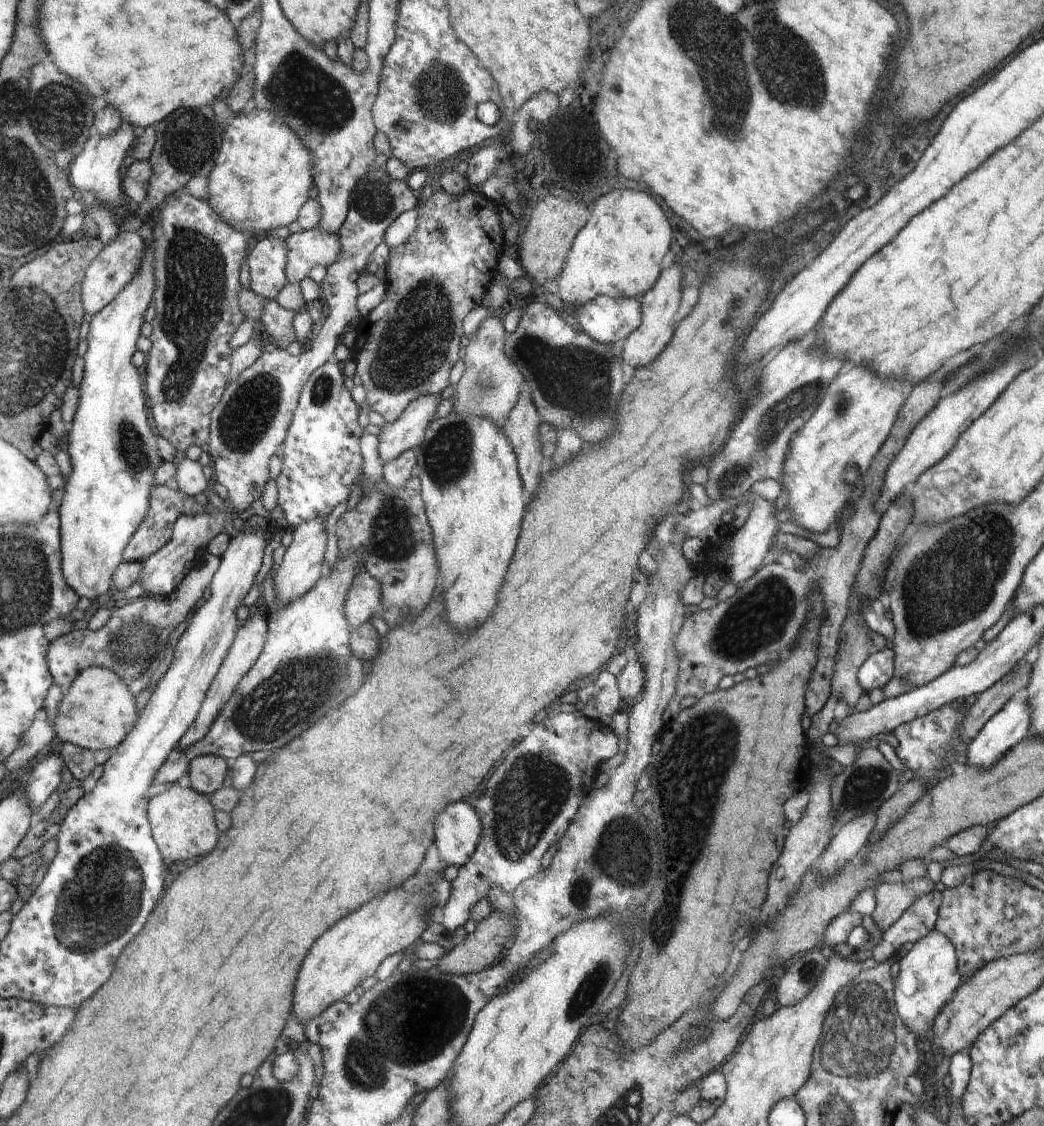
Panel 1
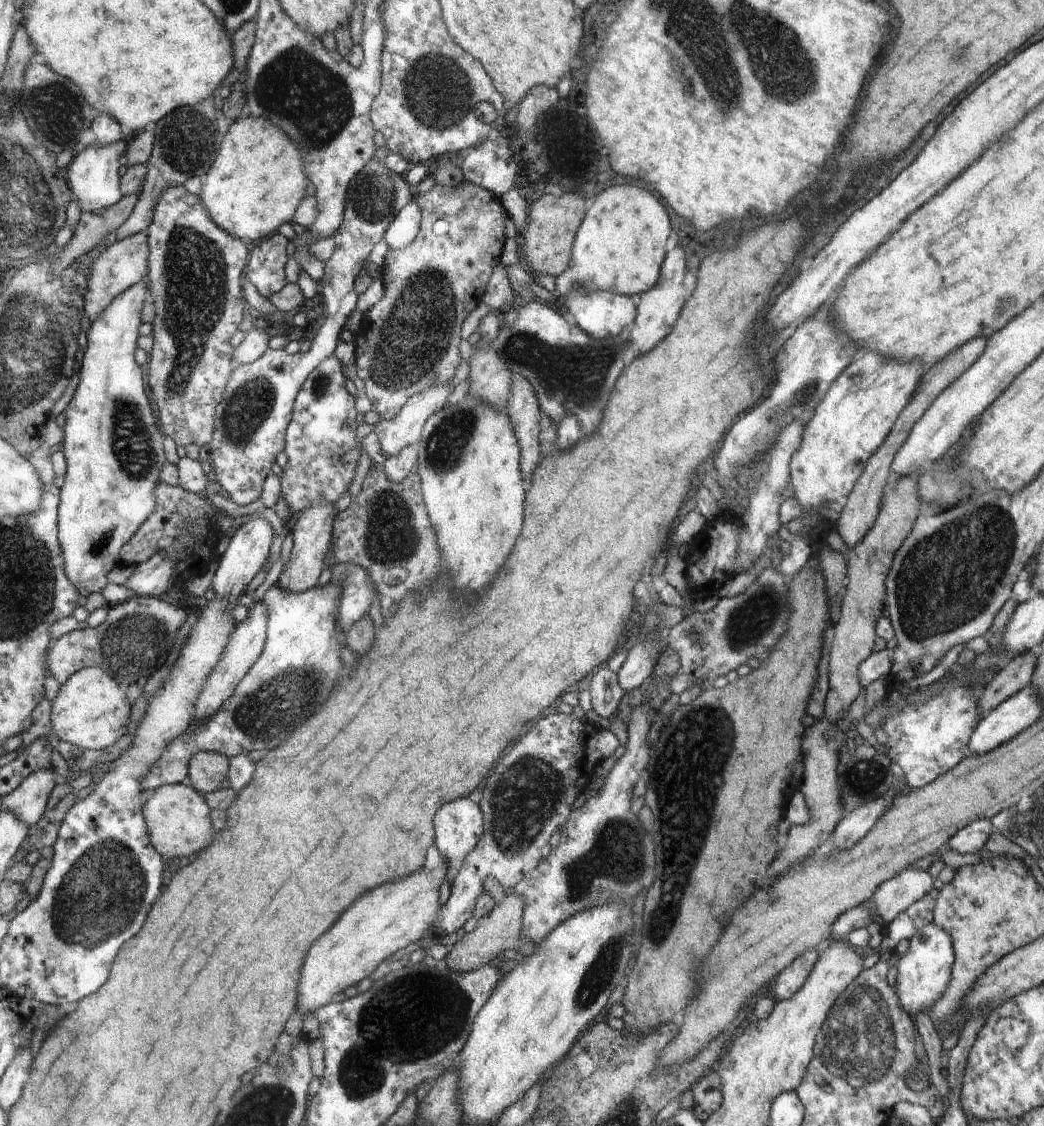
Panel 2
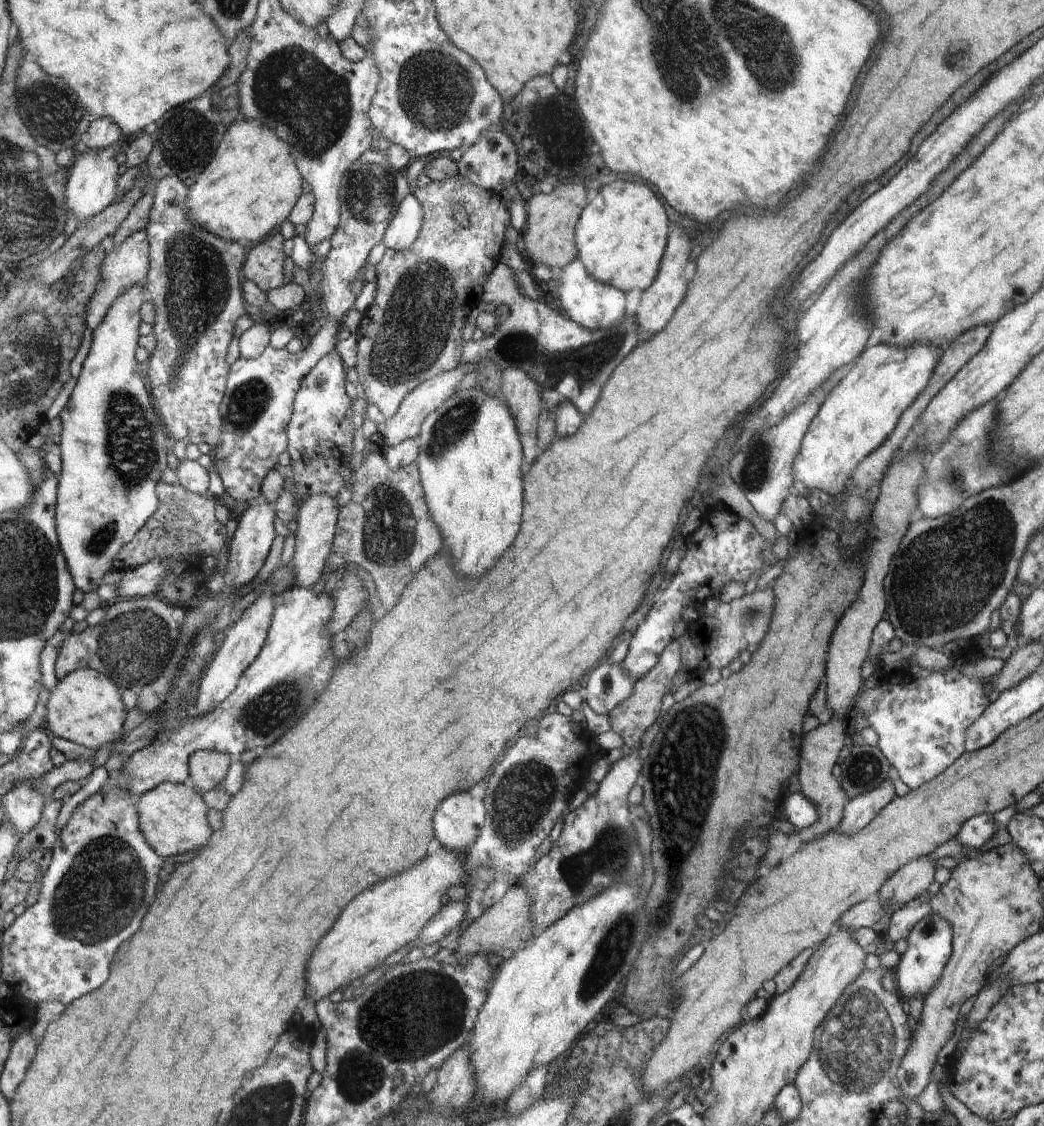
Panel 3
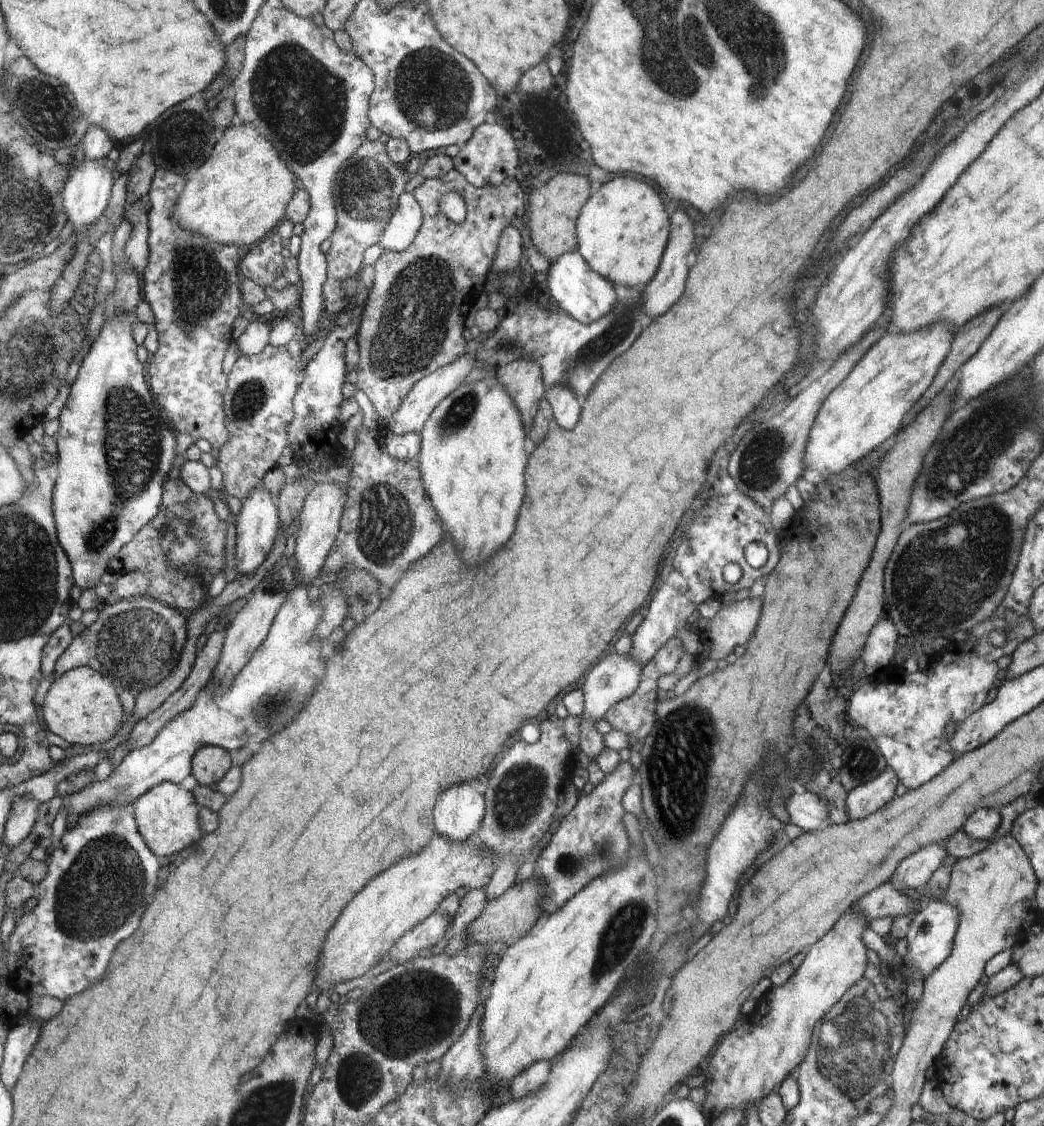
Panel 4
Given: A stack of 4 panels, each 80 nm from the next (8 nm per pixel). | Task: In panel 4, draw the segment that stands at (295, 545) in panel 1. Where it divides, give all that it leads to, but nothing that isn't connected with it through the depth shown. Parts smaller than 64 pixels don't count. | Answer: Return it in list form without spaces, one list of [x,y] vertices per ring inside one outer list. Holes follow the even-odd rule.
[[[316,482],[305,498],[300,517],[300,530],[296,534],[295,557],[300,563],[307,587],[319,583],[321,570],[324,568],[330,549],[336,544],[340,532],[341,518],[344,514],[348,491],[335,483]]]

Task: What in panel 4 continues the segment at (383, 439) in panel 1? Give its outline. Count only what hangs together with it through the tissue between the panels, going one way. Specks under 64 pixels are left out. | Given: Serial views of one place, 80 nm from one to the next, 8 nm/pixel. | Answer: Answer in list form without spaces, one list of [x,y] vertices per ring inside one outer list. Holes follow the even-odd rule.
[[[468,351],[466,355],[462,355],[452,364],[444,365],[442,368],[435,370],[432,374],[421,378],[416,385],[413,386],[412,392],[408,394],[400,404],[397,412],[393,414],[393,421],[388,425],[388,435],[405,435],[406,433],[421,434],[421,430],[425,426],[425,422],[429,420],[434,409],[453,393],[462,383],[466,381],[466,376],[470,371],[476,359]]]

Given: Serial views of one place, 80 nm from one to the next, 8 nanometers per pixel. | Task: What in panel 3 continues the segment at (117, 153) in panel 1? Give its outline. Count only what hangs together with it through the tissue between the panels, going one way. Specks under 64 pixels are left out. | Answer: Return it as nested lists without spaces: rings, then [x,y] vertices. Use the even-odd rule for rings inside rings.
[[[120,143],[102,150],[88,149],[75,158],[74,165],[70,169],[69,185],[66,186],[66,206],[69,206],[77,220],[88,220],[102,213],[108,204],[112,204],[117,194],[116,180],[119,180],[118,164],[114,160],[116,150],[120,150]]]

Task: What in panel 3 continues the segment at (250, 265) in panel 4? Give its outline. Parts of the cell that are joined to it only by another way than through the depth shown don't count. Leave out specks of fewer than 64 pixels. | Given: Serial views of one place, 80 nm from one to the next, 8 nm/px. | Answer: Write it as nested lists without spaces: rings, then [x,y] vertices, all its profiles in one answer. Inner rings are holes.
[[[278,231],[265,242],[253,246],[248,254],[248,260],[244,266],[247,280],[252,280],[263,292],[268,293],[272,288],[284,285],[284,252],[282,252],[282,234]]]

